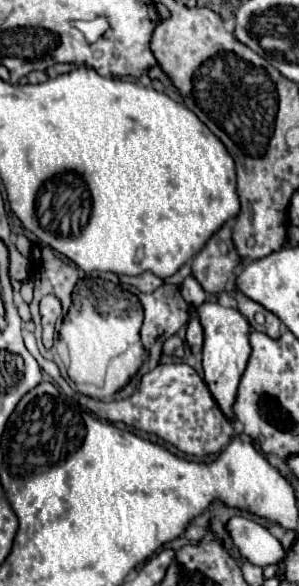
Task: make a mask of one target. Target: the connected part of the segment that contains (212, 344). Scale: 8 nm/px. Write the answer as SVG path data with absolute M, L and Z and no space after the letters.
M205 301L201 307L197 307L197 315L199 315L201 325L205 329L205 345L203 345L205 383L207 383L209 391L213 393L215 401L219 403L221 411L229 417L229 421L235 423L233 405L237 399L239 381L245 373L249 355L251 355L251 345L249 345L251 325L237 309L227 309L219 303L213 303L213 301Z

